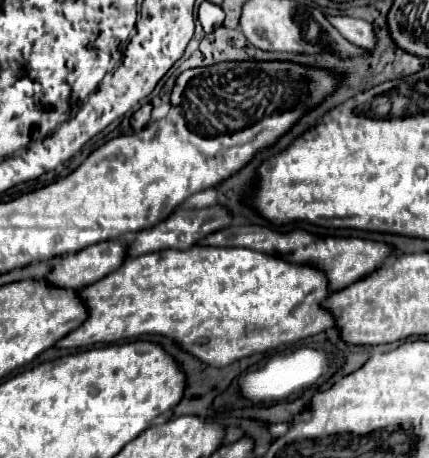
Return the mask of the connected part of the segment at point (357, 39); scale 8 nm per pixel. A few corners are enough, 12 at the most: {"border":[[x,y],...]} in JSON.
{"border":[[329,18],[353,44],[375,50],[375,30],[365,20]]}

